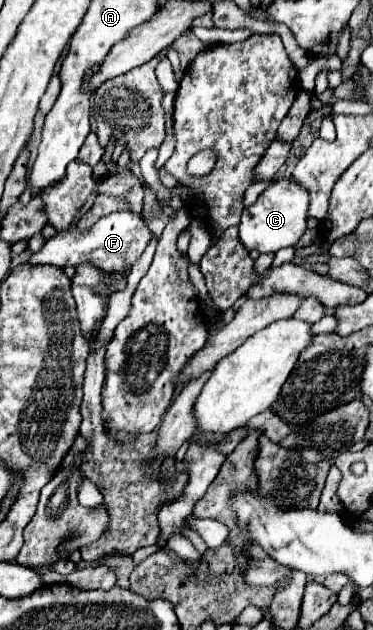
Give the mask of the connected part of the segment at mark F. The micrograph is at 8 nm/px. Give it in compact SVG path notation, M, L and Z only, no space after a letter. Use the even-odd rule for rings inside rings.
M122 211L122 213L112 213L100 219L100 223L96 223L96 227L88 231L88 235L80 235L78 229L56 233L44 243L44 247L38 253L30 255L28 263L32 265L48 263L54 267L66 267L66 265L76 267L82 263L92 263L94 267L112 273L112 271L120 271L124 263L136 263L136 259L144 253L150 239L152 239L152 231L148 229L148 225L138 215Z

